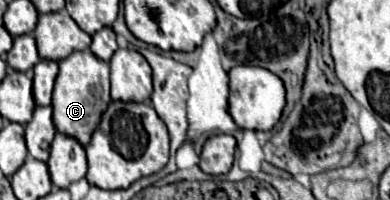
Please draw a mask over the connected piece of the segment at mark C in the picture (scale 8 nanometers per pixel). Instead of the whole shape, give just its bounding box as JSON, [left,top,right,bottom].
[52,50,110,146]

